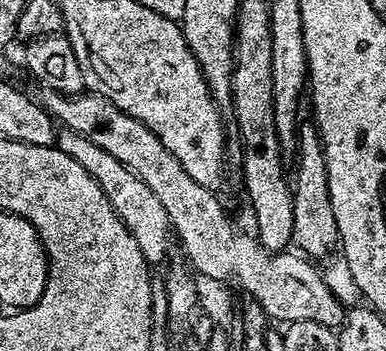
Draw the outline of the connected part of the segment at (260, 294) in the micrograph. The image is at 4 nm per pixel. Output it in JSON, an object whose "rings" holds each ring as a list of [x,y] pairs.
{"rings":[[[47,89],[41,93],[40,104],[52,118],[65,129],[84,136],[84,140],[92,140],[92,144],[104,148],[104,152],[116,156],[128,172],[140,176],[140,180],[152,188],[160,204],[164,204],[164,212],[168,212],[170,229],[177,245],[179,242],[186,253],[185,261],[197,273],[225,284],[232,283],[235,278],[250,293],[249,297],[260,304],[266,317],[275,323],[315,322],[331,328],[341,327],[344,307],[329,290],[329,281],[322,279],[321,272],[314,267],[317,265],[301,253],[272,253],[262,247],[256,237],[234,234],[233,224],[218,203],[219,195],[207,186],[196,184],[196,180],[184,172],[180,160],[160,144],[144,123],[120,112],[116,104],[98,94],[83,92],[67,96],[58,90]]]}

